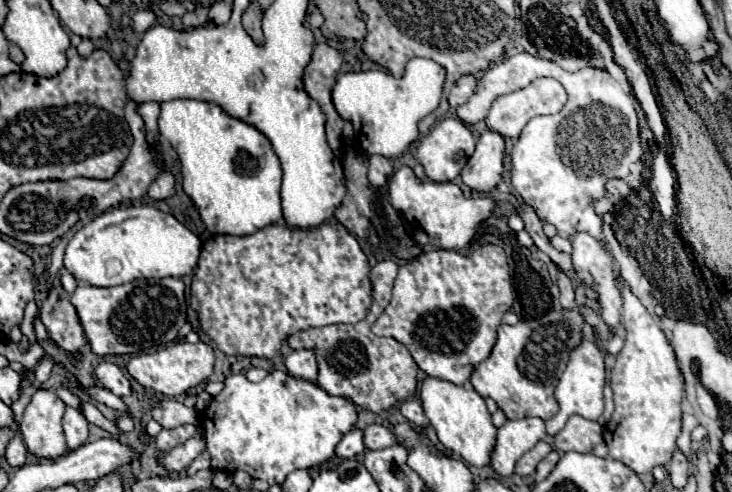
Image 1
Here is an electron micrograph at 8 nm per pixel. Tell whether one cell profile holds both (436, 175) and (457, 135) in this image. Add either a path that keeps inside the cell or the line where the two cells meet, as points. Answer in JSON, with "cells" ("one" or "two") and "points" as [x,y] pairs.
{"cells":"one","points":[[439,153]]}

